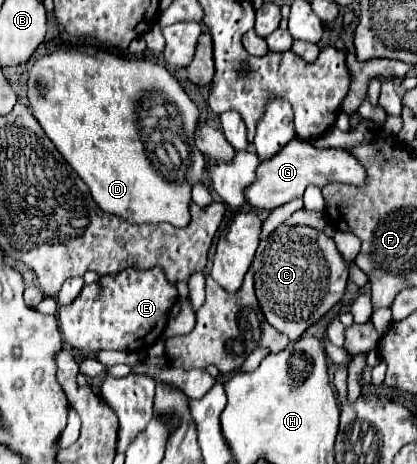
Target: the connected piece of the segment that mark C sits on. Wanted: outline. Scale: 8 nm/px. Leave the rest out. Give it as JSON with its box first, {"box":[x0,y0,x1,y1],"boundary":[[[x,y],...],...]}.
{"box":[252,224,348,342],"boundary":[[[286,224],[278,226],[270,236],[260,240],[252,268],[256,280],[256,296],[266,320],[270,322],[272,328],[286,334],[290,342],[296,342],[308,326],[318,322],[334,304],[340,302],[348,282],[348,268],[342,256],[338,256],[334,240],[310,226],[286,226]]]}

